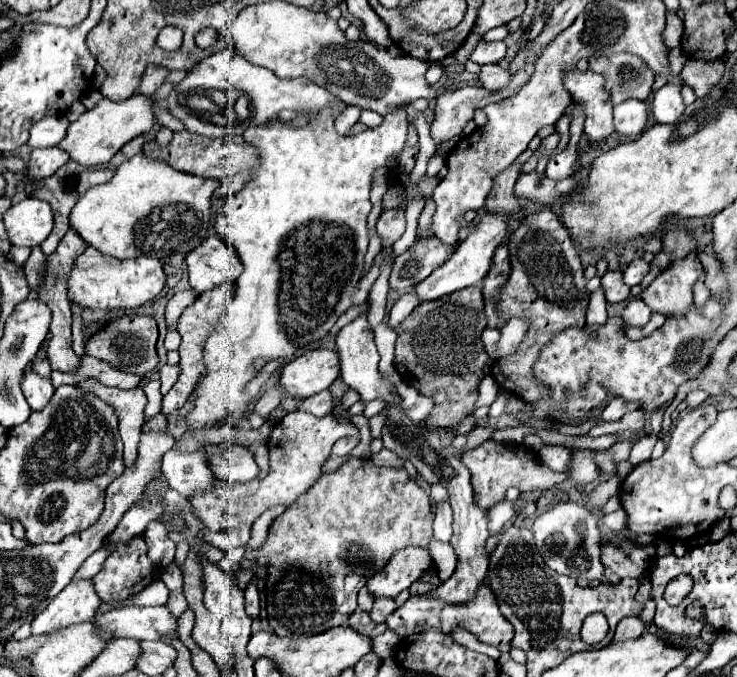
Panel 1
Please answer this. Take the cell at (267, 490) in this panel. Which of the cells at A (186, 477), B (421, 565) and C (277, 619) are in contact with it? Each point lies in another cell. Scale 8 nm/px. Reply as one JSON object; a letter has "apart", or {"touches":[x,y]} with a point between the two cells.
{"A":{"touches":[203,489]},"B":"apart","C":{"touches":[304,493]}}

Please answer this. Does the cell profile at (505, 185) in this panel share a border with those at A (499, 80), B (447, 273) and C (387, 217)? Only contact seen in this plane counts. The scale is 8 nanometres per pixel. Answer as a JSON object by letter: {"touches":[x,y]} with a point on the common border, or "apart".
{"A":"apart","B":{"touches":[497,212]},"C":"apart"}

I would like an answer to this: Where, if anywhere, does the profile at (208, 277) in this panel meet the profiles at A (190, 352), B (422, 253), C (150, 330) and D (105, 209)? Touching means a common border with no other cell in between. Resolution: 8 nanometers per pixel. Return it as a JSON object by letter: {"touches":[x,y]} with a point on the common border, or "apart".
{"A":{"touches":[216,286]},"B":"apart","C":"apart","D":{"touches":[196,246]}}

